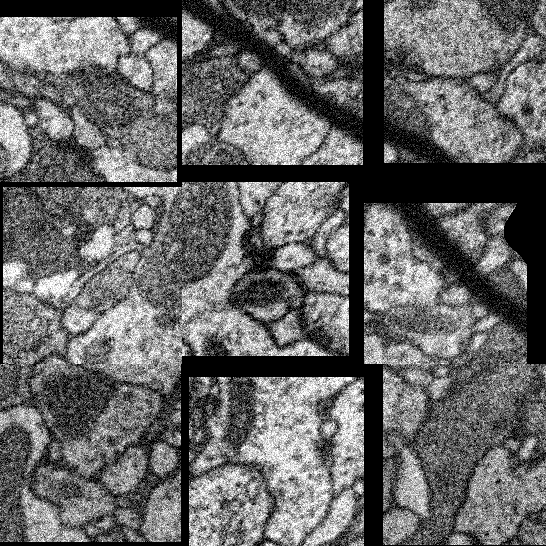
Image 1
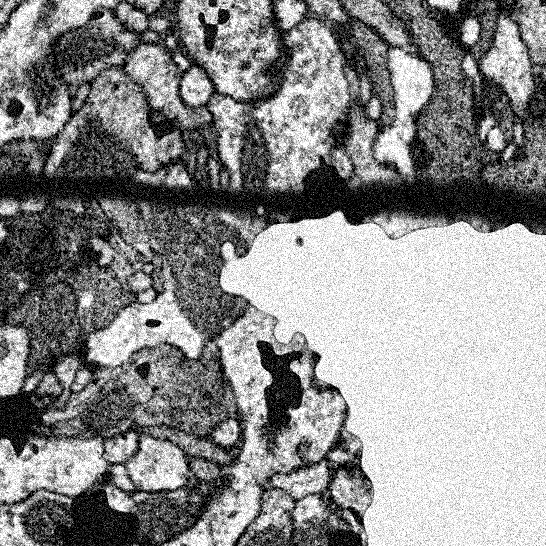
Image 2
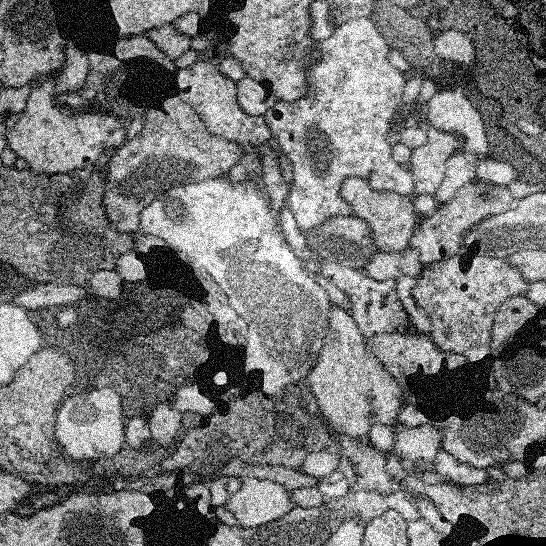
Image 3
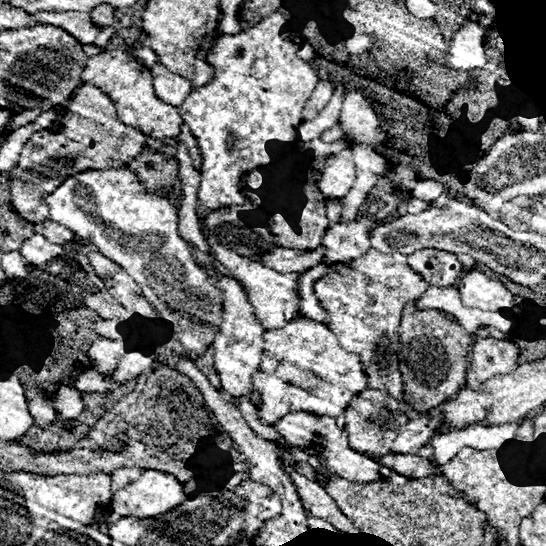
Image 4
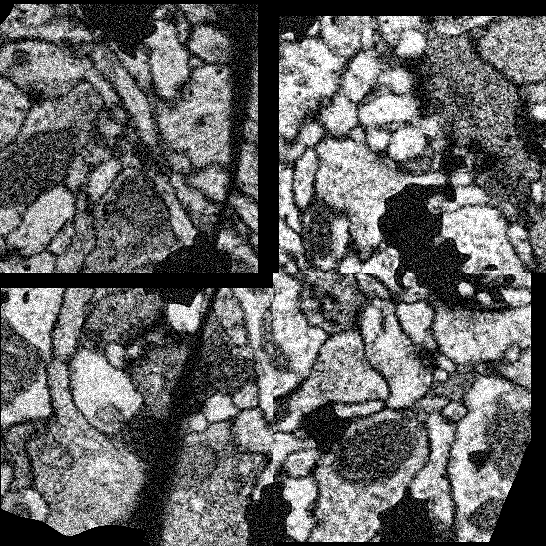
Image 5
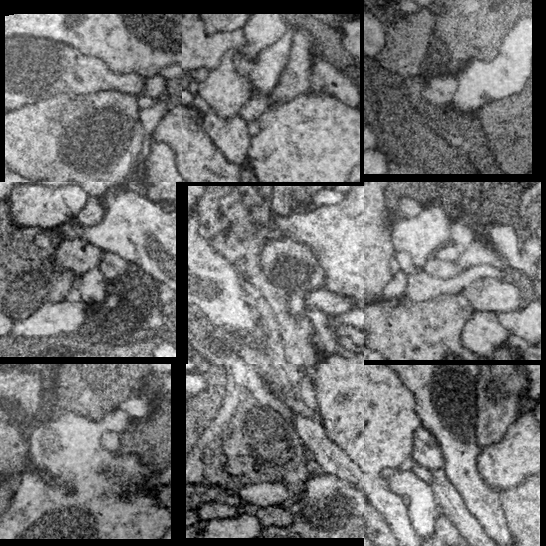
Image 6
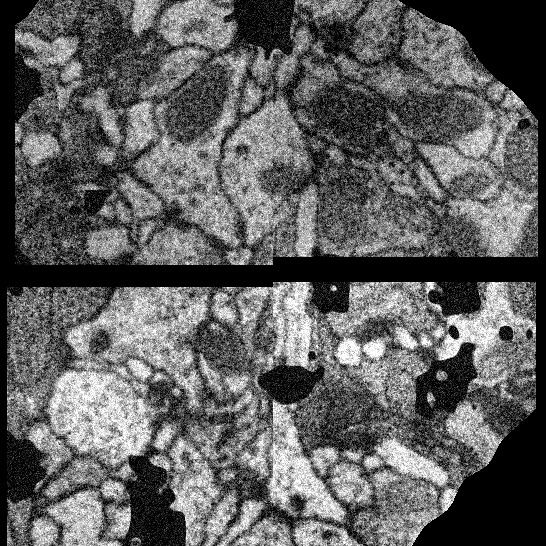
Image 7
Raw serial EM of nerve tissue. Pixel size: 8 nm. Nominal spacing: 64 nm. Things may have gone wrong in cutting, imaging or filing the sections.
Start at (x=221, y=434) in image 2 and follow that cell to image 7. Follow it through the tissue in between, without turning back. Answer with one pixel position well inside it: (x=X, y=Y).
(x=399, y=177)

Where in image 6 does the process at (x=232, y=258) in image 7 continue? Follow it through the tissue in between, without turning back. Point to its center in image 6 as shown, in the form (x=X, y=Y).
(x=354, y=318)

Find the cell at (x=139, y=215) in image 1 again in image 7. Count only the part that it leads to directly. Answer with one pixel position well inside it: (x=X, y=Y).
(x=348, y=351)

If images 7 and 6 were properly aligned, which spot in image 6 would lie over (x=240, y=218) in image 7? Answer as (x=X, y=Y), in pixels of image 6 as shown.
(x=354, y=355)

